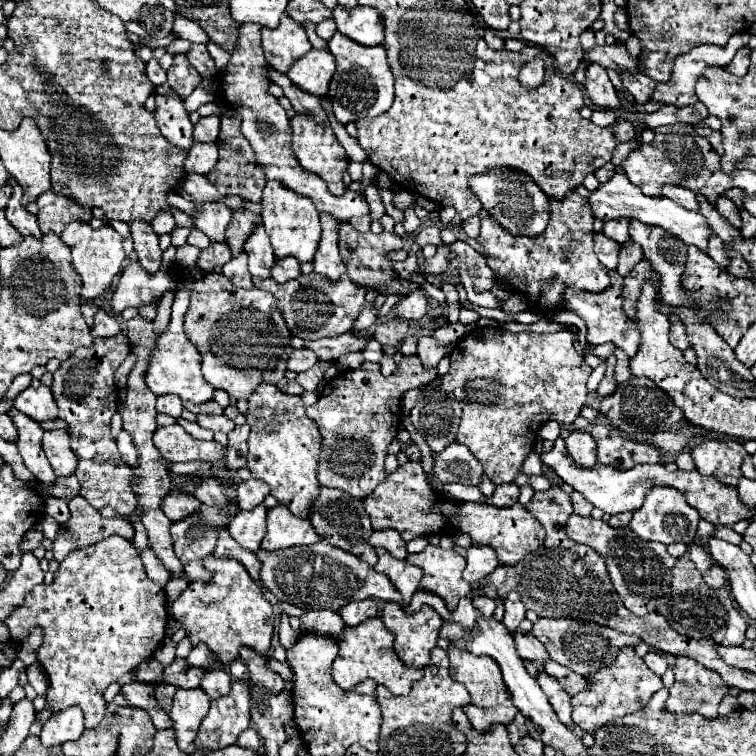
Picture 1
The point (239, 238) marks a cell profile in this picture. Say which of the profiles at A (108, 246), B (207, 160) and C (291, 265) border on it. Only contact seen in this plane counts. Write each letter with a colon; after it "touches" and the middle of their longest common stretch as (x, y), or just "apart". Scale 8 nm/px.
A: apart
B: apart
C: apart

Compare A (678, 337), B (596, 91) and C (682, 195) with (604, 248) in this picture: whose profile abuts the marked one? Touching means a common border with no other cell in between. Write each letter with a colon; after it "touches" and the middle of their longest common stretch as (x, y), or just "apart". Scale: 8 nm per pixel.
A: apart
B: apart
C: apart

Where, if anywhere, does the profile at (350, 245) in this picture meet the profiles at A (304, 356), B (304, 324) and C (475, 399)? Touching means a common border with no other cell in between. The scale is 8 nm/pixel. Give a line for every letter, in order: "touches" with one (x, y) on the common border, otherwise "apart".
A: apart
B: touches (355, 282)
C: apart

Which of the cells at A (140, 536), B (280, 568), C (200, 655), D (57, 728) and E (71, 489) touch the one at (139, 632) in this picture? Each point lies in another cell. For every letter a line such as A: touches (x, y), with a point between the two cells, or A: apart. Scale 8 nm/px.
A: touches (133, 545)
B: apart
C: apart
D: touches (79, 707)
E: apart

